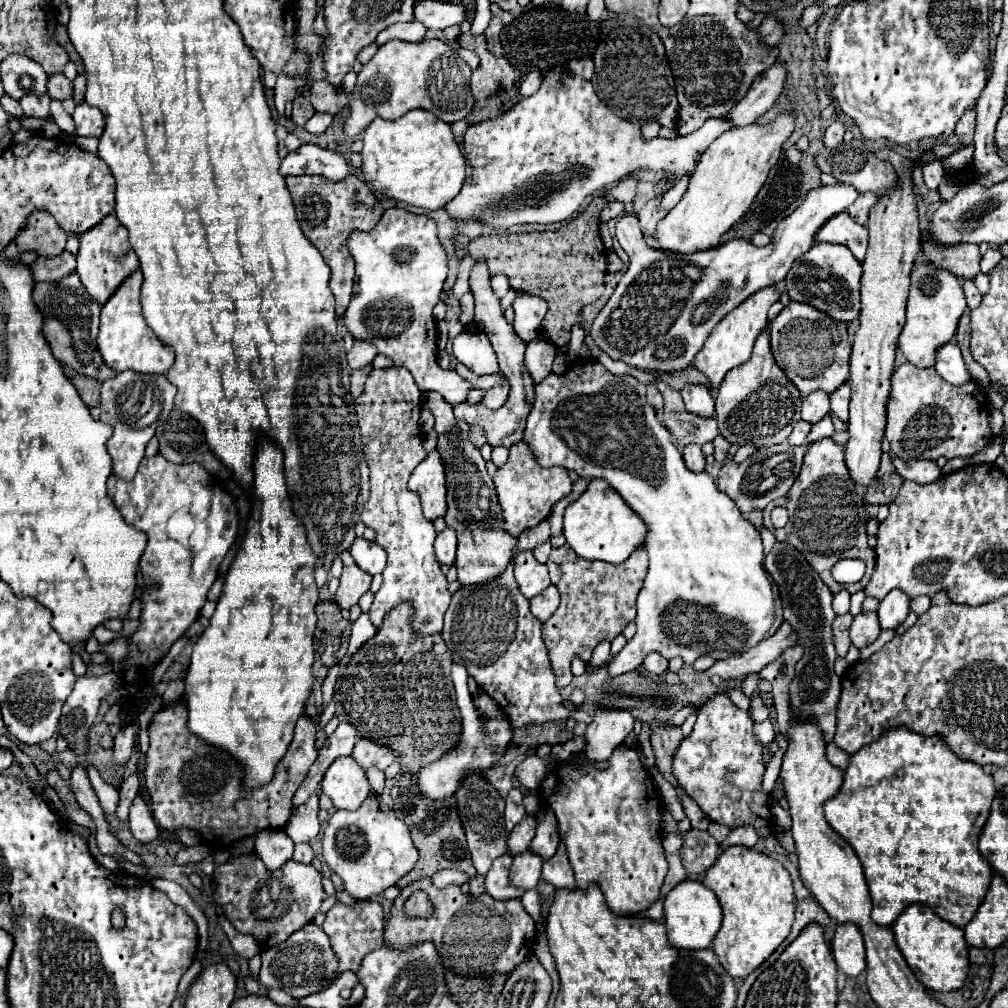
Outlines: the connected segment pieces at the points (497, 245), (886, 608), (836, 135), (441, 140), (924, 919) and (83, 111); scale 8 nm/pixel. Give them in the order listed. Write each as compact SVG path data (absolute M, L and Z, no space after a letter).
M596 196L578 218L554 232L494 234L480 236L468 244L468 254L474 262L484 262L490 272L504 272L514 290L540 296L548 302L540 332L558 348L568 344L570 328L580 322L580 310L586 304L596 302L604 292L592 288L602 286L606 276L606 248L598 232L600 212L606 204L608 202L602 196Z
M894 588L890 590L890 594L886 594L886 598L878 606L880 626L894 630L898 624L906 620L908 612L910 612L910 600L904 596L902 590Z
M836 122L836 124L830 124L826 128L826 134L824 134L824 144L826 148L836 148L842 144L842 138L844 138L844 132L846 132L846 126L842 122Z
M410 110L398 120L382 120L376 116L366 126L362 140L362 178L372 190L426 210L442 208L460 192L466 178L466 160L450 126L432 112Z
M910 904L892 924L892 932L908 966L928 990L950 992L962 988L970 962L964 932L958 926L948 924L946 920L936 916L926 904Z
M82 102L82 104L76 106L72 118L76 122L76 136L98 138L104 132L104 116L98 108L92 108L92 106Z

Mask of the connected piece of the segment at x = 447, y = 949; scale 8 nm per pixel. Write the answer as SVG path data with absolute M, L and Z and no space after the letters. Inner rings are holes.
M422 878L402 888L400 896L394 900L384 928L384 944L392 950L406 952L426 940L436 946L444 970L450 970L458 976L482 978L492 974L510 974L532 950L534 920L522 908L520 900L498 902L488 894L462 894L458 886L436 888L430 878ZM414 890L426 890L434 902L432 918L418 922L402 918L402 906ZM508 908L512 908L512 912Z

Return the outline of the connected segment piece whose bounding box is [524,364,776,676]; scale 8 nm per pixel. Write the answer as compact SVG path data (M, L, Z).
M594 364L592 368L596 368L596 372L592 374L584 374L586 378L582 380L582 372L580 368L568 370L566 374L554 374L550 372L538 386L536 386L536 402L528 414L526 420L526 430L524 430L524 442L526 446L534 452L534 458L538 460L540 466L550 468L550 466L564 466L566 470L574 470L578 476L592 480L592 478L602 478L606 480L622 498L624 502L642 518L642 522L646 524L646 538L644 538L644 548L648 552L650 558L650 566L648 566L648 574L644 580L644 586L638 594L638 616L636 616L636 634L634 638L614 656L608 672L610 676L618 676L618 674L626 674L634 668L638 668L644 660L644 656L648 652L660 652L666 660L672 660L676 656L680 656L684 660L684 664L694 664L696 658L708 654L714 660L718 658L728 658L734 654L742 654L746 650L750 650L752 646L756 646L760 640L768 638L774 630L774 590L772 590L772 580L768 576L768 572L762 568L762 538L758 528L754 528L746 518L742 518L738 506L734 504L734 500L730 496L726 496L724 492L720 492L714 484L714 480L710 478L710 474L700 472L694 474L686 468L684 458L680 454L680 450L676 448L672 434L658 422L656 418L656 410L648 404L646 400L646 386L642 382L638 382L634 376L614 376L604 368L598 368L598 364Z

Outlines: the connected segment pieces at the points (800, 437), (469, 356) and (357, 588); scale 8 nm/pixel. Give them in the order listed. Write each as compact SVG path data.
M800 420L800 422L794 426L794 430L792 430L792 434L790 434L788 442L790 442L790 444L794 444L794 446L798 446L798 444L806 444L806 438L808 438L810 430L812 430L812 424L810 424L810 422Z
M462 332L454 338L452 354L468 366L476 374L492 374L498 368L498 360L494 354L494 348L486 334L478 332Z
M348 552L342 554L342 562L344 562L344 572L340 576L340 586L334 594L334 602L342 610L350 610L354 604L358 604L360 596L370 590L372 576L360 570Z

